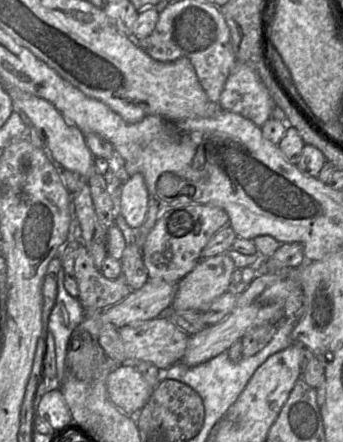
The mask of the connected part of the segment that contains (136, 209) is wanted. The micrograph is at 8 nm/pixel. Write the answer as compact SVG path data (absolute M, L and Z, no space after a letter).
M141 173L129 176L120 195L120 214L132 229L139 228L148 212L148 190Z

